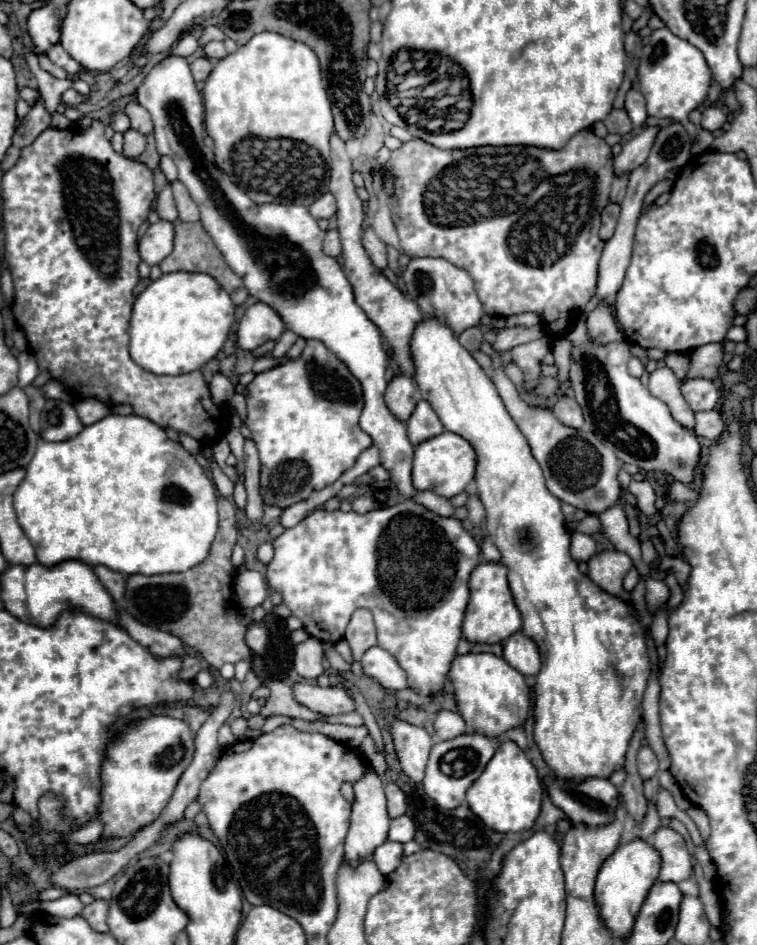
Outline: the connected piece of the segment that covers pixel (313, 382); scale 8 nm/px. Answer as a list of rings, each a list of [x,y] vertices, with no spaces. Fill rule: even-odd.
[[[308,340],[304,352],[296,360],[288,360],[272,370],[256,374],[256,378],[246,386],[246,402],[246,426],[250,428],[252,440],[258,446],[258,456],[262,464],[260,492],[264,504],[268,506],[288,508],[296,502],[306,500],[314,490],[322,490],[328,484],[334,484],[344,470],[352,468],[360,452],[372,446],[372,438],[358,426],[364,404],[360,382],[318,340]]]

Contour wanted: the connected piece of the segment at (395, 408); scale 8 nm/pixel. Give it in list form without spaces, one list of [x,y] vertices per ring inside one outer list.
[[[398,374],[388,382],[388,392],[384,396],[392,414],[400,420],[408,420],[412,408],[416,408],[416,382],[412,376]]]

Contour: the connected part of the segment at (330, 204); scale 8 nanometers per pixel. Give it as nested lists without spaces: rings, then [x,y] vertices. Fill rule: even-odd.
[[[330,192],[320,196],[320,200],[316,200],[310,206],[310,214],[314,218],[332,218],[336,214],[336,200],[334,200],[334,196]]]

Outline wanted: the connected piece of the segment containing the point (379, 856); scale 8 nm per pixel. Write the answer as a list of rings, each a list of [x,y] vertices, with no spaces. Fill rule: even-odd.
[[[386,840],[384,844],[380,844],[380,848],[376,848],[374,852],[374,862],[378,866],[378,870],[382,874],[390,874],[398,868],[400,860],[402,860],[402,844],[396,844],[392,840]]]

